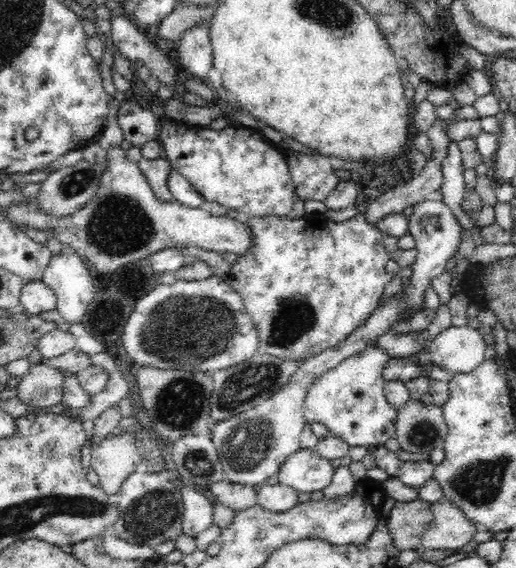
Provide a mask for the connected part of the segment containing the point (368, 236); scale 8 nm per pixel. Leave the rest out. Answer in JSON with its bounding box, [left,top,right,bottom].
[228,212,394,361]

